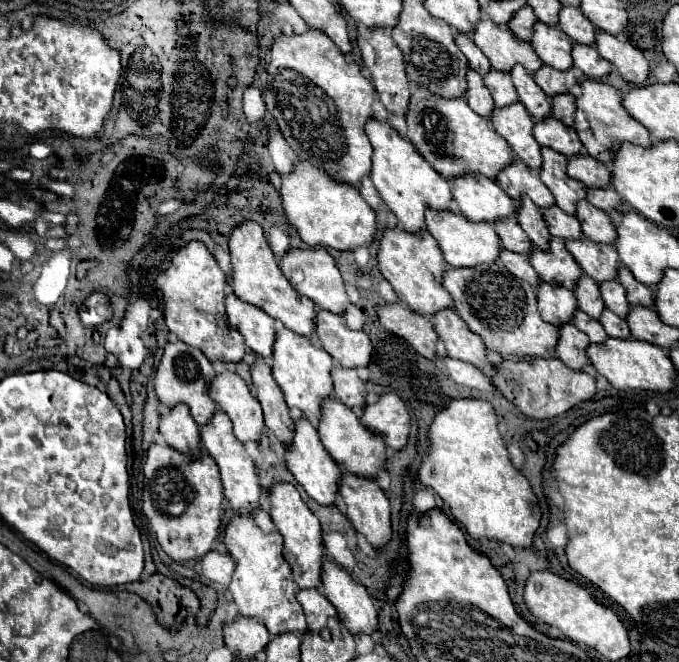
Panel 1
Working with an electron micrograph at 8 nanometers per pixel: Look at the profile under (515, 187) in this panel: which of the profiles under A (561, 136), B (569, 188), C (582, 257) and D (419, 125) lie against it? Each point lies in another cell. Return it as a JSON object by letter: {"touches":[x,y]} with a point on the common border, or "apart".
{"A":"apart","B":{"touches":[546,186]},"C":"apart","D":{"touches":[503,167]}}

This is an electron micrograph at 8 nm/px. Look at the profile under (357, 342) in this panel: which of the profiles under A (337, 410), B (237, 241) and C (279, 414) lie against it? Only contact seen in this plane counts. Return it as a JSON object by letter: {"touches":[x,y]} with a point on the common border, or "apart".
{"A":"apart","B":{"touches":[314,323]},"C":"apart"}

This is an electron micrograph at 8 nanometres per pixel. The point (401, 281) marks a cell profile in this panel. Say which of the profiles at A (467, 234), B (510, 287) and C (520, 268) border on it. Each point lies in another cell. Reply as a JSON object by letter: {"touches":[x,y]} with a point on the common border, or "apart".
{"A":{"touches":[438,245]},"B":{"touches":[445,289]},"C":"apart"}

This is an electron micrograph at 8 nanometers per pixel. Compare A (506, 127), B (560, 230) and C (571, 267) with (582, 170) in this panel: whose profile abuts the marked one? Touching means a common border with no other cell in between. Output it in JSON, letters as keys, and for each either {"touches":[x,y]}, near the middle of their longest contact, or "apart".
{"A":"apart","B":"apart","C":"apart"}

